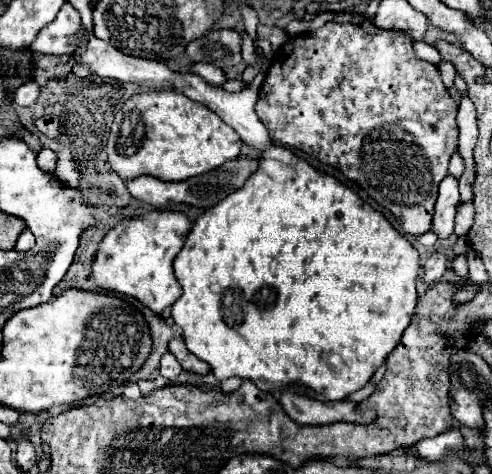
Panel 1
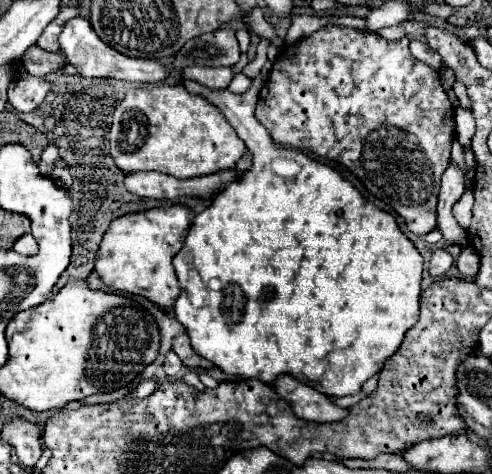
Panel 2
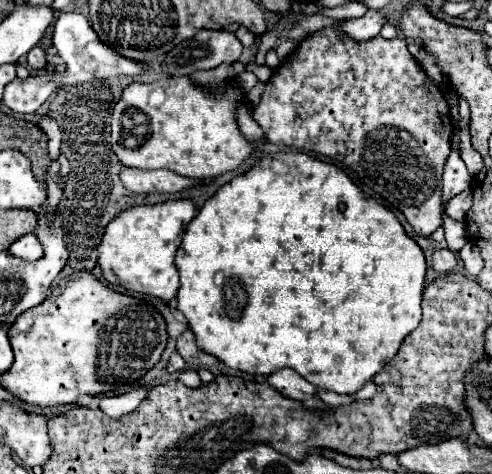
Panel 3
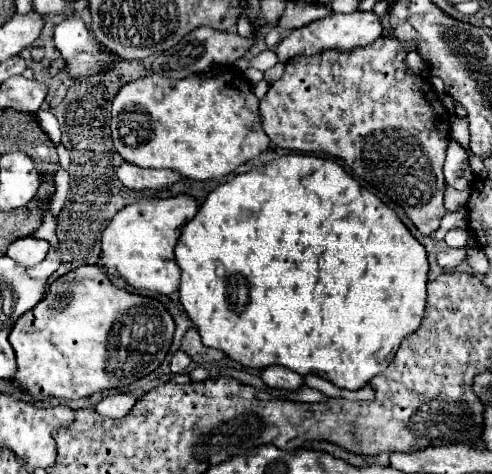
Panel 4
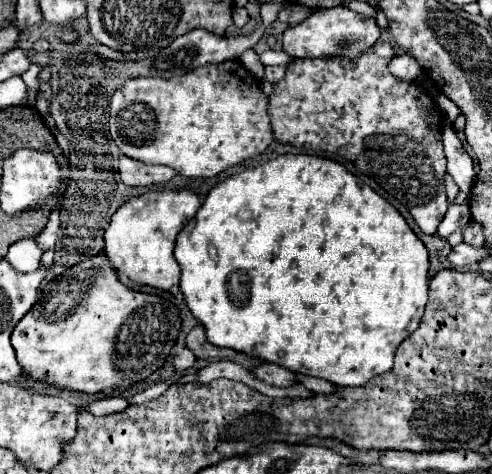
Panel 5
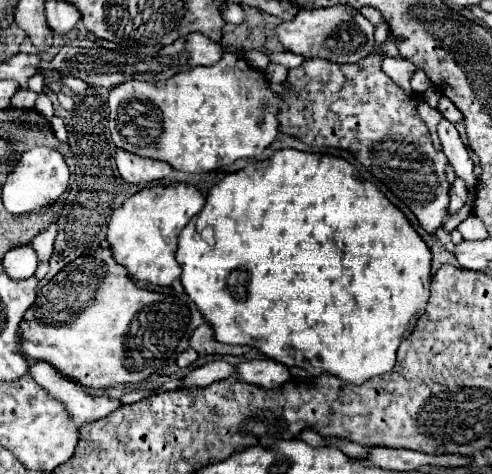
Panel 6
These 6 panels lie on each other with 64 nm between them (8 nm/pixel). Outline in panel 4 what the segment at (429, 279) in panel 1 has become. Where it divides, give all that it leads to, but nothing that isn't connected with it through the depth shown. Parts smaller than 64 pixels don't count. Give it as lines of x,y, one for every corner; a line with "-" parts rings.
448,248
444,252
438,254
438,264
446,270
454,270
456,266
460,266
462,262
468,260
468,248

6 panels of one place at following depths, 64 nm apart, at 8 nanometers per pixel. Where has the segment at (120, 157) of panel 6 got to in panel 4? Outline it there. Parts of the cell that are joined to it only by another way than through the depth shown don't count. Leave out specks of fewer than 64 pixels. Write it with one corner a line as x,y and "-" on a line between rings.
122,162
118,168
118,178
126,188
132,190
146,190
146,188
162,188
166,184
174,184
180,174
174,170
154,170
154,168
140,168
130,162

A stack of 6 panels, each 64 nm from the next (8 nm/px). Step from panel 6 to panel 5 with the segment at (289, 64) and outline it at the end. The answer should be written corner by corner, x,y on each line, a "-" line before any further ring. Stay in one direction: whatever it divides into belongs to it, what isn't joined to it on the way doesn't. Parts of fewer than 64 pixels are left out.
266,50
260,54
260,60
264,66
268,64
282,64
282,66
288,66
294,62
292,56
288,56
284,50

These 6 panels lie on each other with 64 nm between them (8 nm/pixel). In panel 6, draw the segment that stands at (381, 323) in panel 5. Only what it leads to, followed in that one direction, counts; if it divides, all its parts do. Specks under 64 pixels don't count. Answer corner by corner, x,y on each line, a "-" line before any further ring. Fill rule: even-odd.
284,148
284,150
276,150
270,160
264,160
262,164
254,168
244,168
244,170
228,174
222,182
218,182
210,190
202,212
196,214
180,234
176,260
182,266
180,280
182,280
184,290
196,302
206,322
212,324
214,336
218,342
248,344
248,346
258,348
268,358
278,360
290,368
298,366
312,376
318,376
322,372
332,372
334,376
340,376
342,380
352,382
352,384
362,384
370,380
372,376
386,374
394,368
396,350
400,342
408,334
412,334
418,318
424,314
424,308
428,302
432,254
426,242
412,228
410,220
372,182
356,178
354,170
356,168
342,156
314,154
314,152
-
208,224
214,228
214,244
208,244
202,238
202,230

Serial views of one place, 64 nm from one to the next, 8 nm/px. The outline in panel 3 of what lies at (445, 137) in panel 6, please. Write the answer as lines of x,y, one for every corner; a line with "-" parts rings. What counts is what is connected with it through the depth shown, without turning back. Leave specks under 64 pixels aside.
452,148
452,154
448,156
446,160
446,166
444,166
444,176
442,176
442,182
444,182
444,194
442,194
442,200
446,204
446,200
450,200
452,196
460,194
462,190
468,190
470,188
470,182
472,182
472,176
468,174
468,168
464,164
464,160
460,158
460,150
454,150

